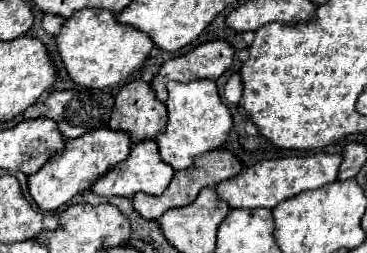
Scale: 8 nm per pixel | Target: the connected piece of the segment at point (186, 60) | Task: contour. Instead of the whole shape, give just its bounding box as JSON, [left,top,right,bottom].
[151,40,235,100]

